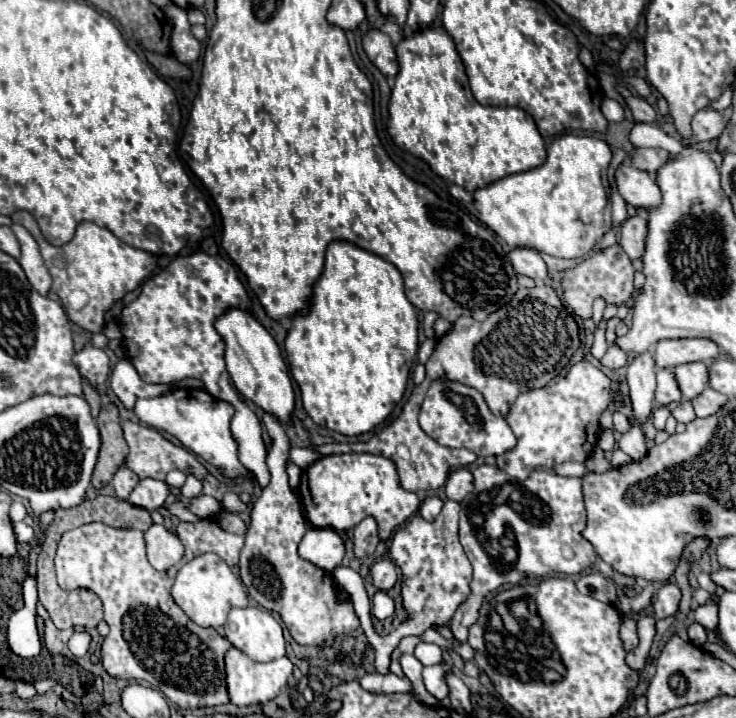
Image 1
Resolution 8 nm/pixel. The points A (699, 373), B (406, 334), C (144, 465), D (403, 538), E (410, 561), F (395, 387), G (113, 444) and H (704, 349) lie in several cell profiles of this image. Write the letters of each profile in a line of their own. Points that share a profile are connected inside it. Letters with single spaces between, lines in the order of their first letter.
A
B F
C
D E
G
H

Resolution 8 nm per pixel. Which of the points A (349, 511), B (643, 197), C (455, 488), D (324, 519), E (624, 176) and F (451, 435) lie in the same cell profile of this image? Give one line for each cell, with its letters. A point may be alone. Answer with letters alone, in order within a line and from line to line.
A D
B E
C
F

